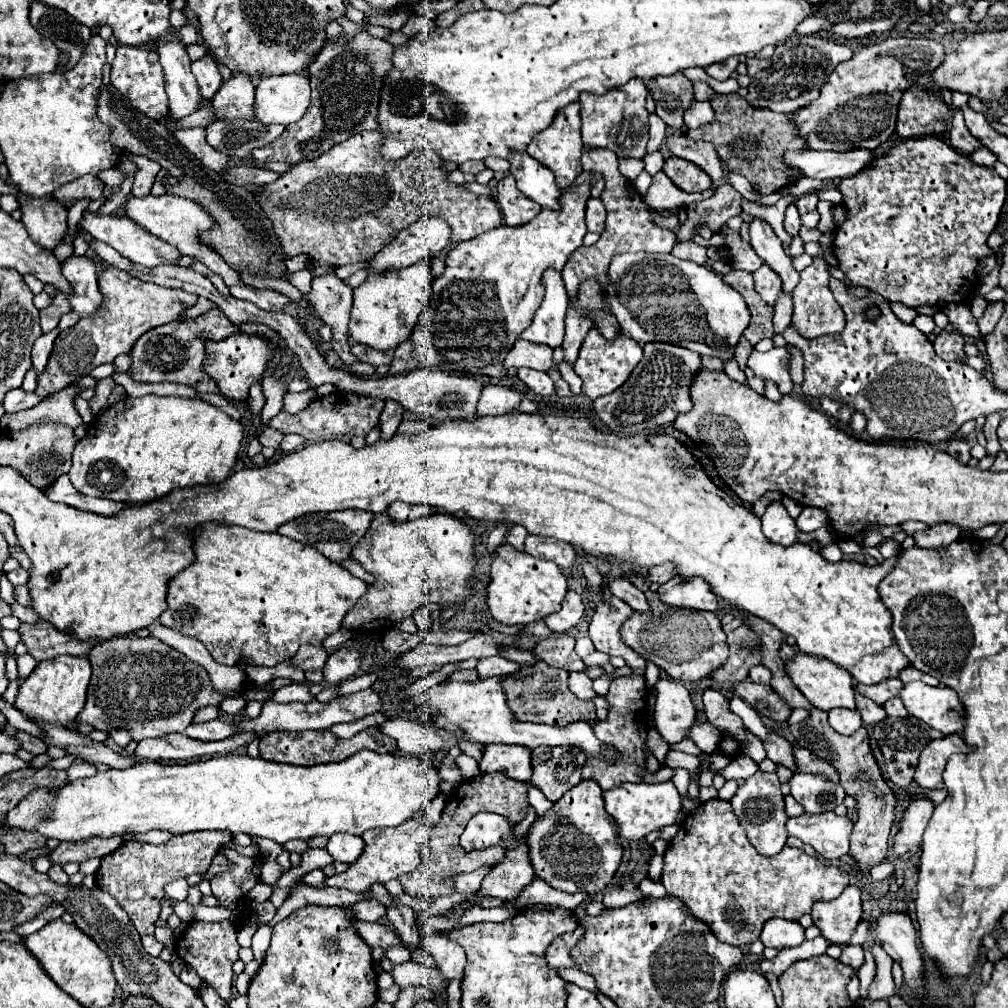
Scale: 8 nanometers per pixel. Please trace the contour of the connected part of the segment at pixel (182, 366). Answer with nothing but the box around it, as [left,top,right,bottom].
[129,308,243,394]

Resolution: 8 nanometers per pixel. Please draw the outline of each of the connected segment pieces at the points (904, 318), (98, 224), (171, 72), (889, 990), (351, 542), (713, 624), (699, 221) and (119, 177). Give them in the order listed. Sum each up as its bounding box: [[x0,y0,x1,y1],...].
[[891,302,917,324],[81,212,181,266],[159,10,203,120],[867,944,895,1000],[277,510,373,562],[621,592,729,682],[675,184,741,242],[99,168,125,188]]

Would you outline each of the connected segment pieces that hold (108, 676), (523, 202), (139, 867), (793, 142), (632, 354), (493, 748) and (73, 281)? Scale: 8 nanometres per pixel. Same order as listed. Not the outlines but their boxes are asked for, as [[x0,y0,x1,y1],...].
[[77,636,223,742],[497,174,541,226],[95,832,233,936],[687,92,803,194],[573,328,643,400],[479,744,531,782],[61,256,103,316]]

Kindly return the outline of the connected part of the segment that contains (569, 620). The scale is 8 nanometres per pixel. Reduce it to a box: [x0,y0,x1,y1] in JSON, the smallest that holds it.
[545,590,585,634]

